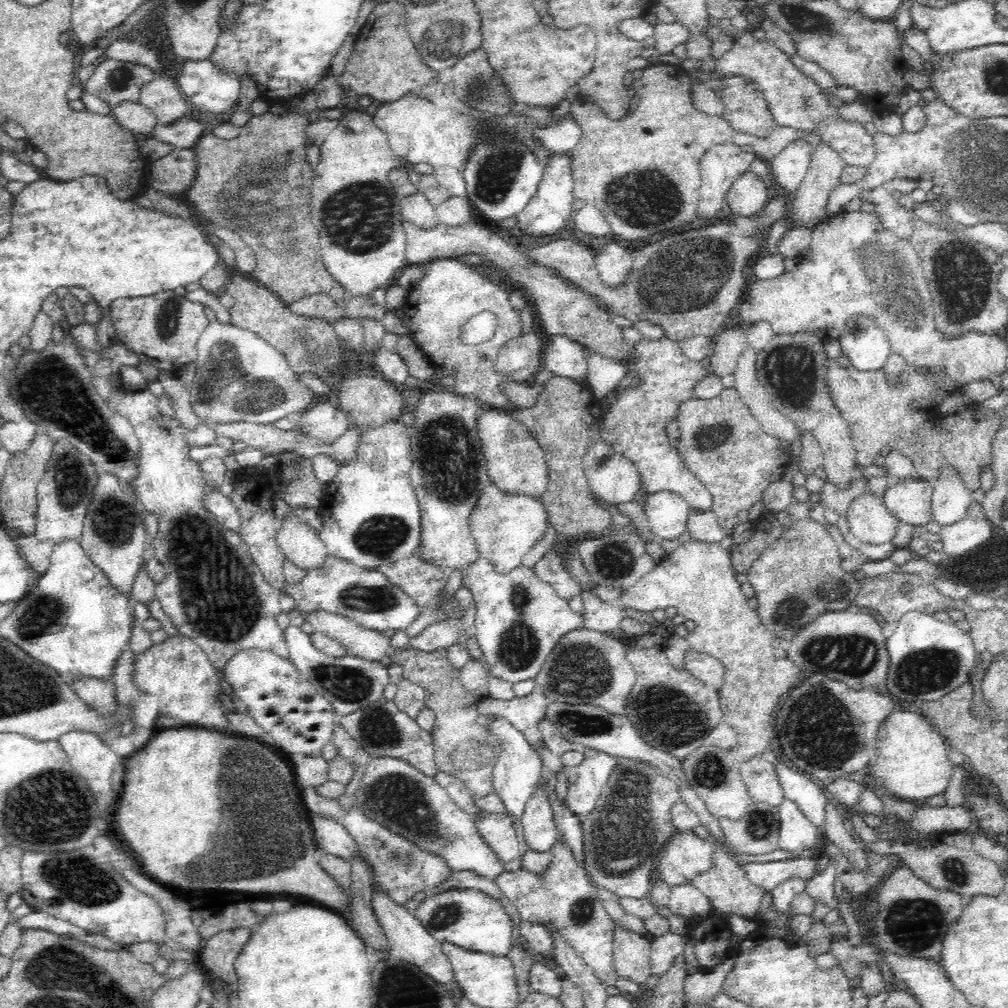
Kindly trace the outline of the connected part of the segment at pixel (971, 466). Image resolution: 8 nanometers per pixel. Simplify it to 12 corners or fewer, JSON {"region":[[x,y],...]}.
{"region":[[944,368],[858,372],[826,388],[858,466],[882,448],[968,492],[1006,418]]}

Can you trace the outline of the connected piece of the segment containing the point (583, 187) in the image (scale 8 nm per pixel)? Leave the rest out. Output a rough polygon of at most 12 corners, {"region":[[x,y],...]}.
{"region":[[682,66],[644,70],[610,120],[574,100],[574,198],[630,242],[696,218],[700,162],[752,136],[696,110]]}

